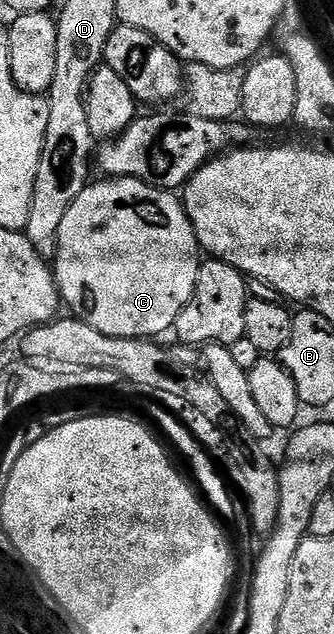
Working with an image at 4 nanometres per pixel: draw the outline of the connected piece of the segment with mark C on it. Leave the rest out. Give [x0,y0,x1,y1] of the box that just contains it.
[53,177,203,339]

